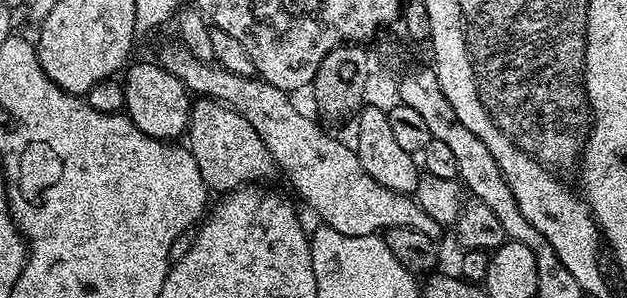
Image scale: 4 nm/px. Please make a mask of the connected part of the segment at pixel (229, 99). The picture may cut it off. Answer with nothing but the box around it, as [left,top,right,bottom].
[157,45,441,240]

